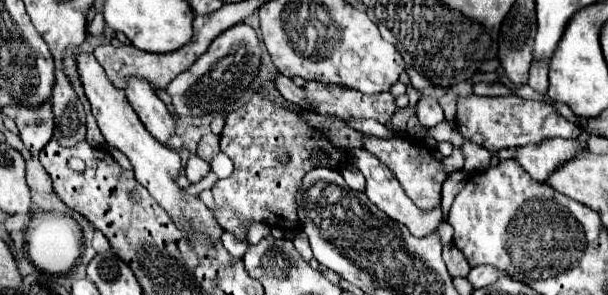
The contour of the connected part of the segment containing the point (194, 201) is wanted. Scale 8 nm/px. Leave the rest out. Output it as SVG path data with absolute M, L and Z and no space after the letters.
M79 52L77 54L77 70L79 70L79 78L83 84L85 96L91 104L91 112L101 128L101 134L105 136L107 148L115 148L131 160L131 164L135 168L137 182L141 186L145 186L149 190L149 194L169 212L169 216L177 222L177 226L185 228L185 224L189 224L193 230L199 230L213 240L221 240L223 230L217 224L213 212L199 198L183 198L181 196L181 188L177 186L177 176L179 176L179 168L181 168L179 154L175 150L163 146L155 138L151 138L151 134L145 130L145 126L137 118L135 110L131 108L125 92L115 88L109 82L105 70L99 66L99 62L95 60L93 54Z

